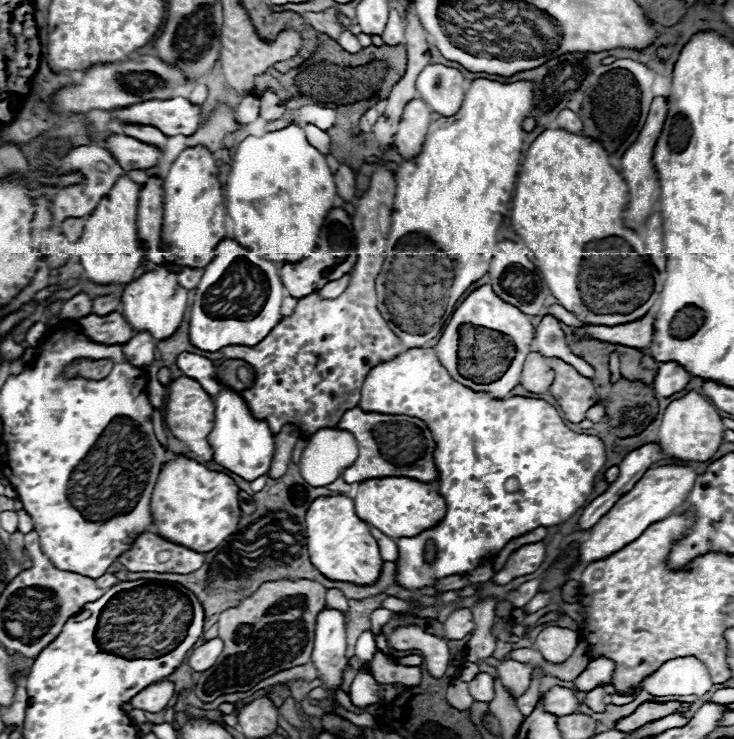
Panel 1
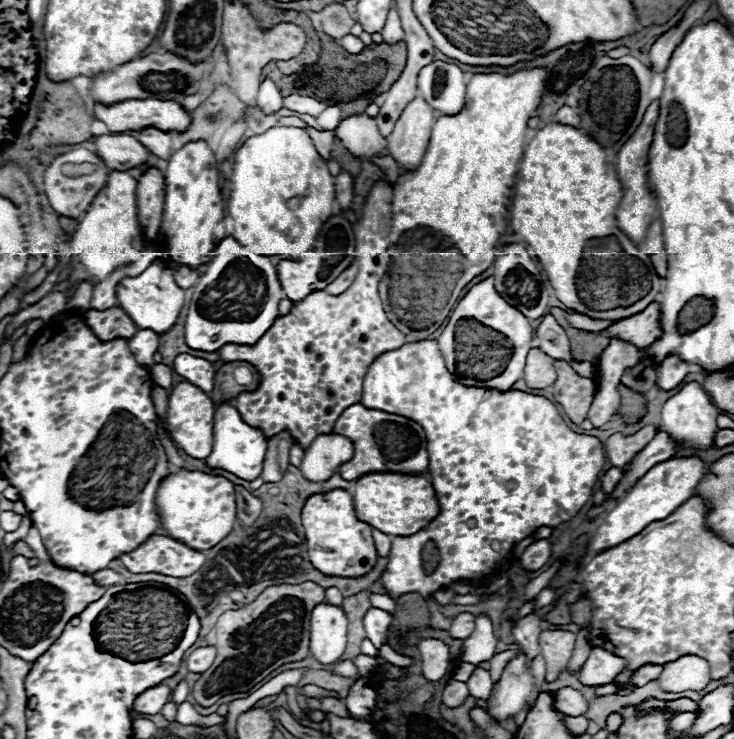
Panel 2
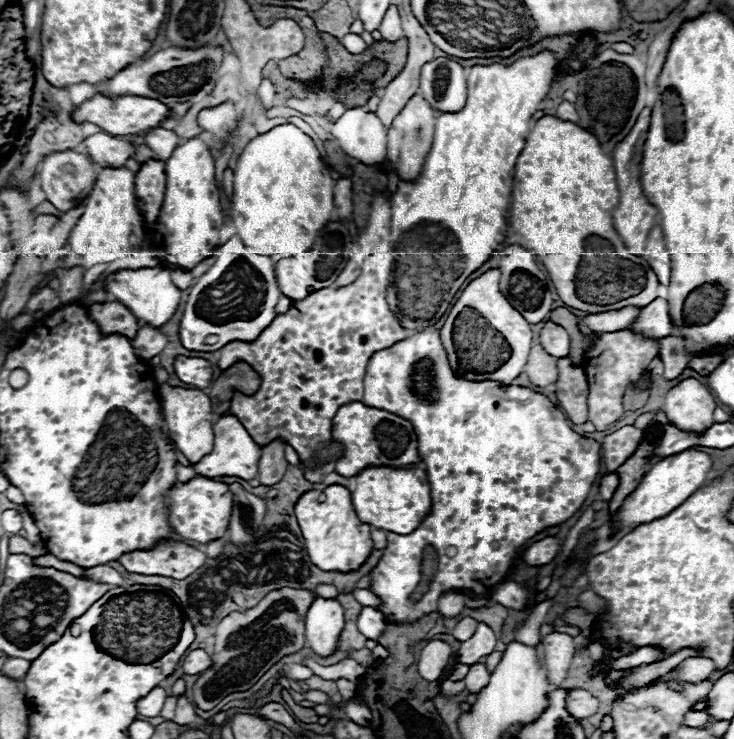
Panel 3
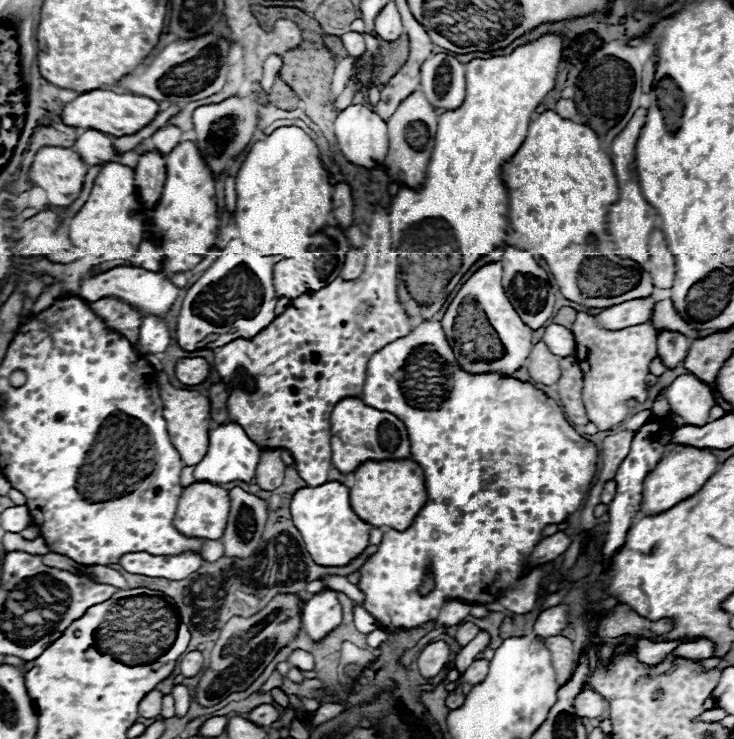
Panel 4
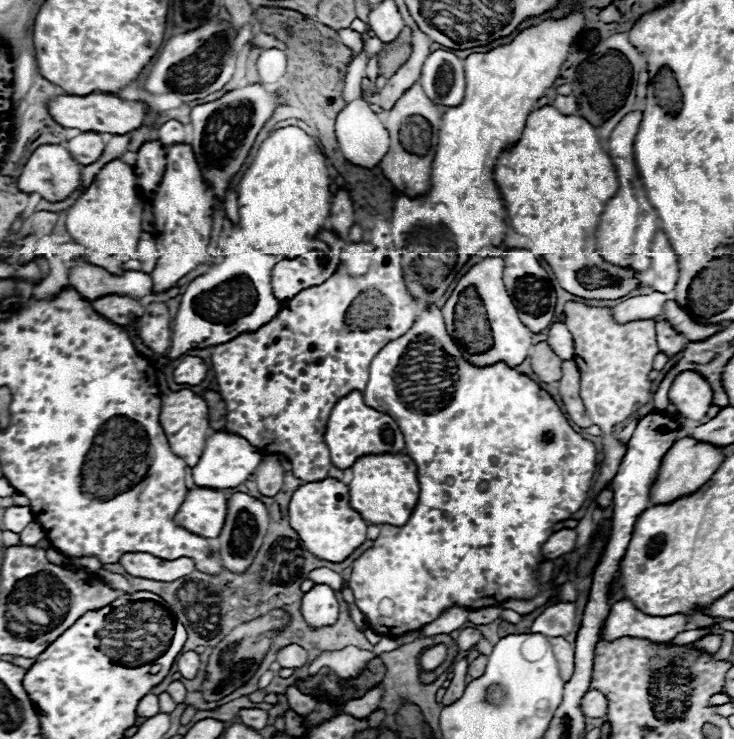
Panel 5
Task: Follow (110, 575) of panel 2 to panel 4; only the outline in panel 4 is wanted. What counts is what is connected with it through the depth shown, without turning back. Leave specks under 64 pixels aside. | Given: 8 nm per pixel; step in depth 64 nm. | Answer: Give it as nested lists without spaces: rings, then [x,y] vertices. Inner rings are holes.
[[[90,566],[86,568],[86,574],[96,580],[96,582],[102,582],[102,584],[110,584],[110,586],[116,586],[116,588],[128,588],[124,576],[108,566]]]

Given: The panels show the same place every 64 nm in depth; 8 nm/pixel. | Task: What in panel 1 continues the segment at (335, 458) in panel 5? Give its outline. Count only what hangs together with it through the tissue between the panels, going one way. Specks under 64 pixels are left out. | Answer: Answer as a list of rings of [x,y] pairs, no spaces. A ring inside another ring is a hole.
[[[356,406],[344,412],[342,420],[338,422],[338,428],[352,432],[358,442],[358,460],[342,472],[344,482],[352,484],[352,482],[364,482],[370,478],[388,478],[388,476],[404,476],[420,482],[438,480],[438,468],[434,464],[436,442],[430,428],[422,420],[404,414],[362,412]]]

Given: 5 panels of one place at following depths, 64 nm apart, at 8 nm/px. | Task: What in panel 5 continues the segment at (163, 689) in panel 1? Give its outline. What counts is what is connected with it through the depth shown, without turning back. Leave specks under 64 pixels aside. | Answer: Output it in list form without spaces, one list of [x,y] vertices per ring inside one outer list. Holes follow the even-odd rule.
[[[146,694],[146,696],[140,700],[138,708],[136,708],[136,714],[142,716],[142,718],[152,718],[152,716],[156,716],[158,712],[160,712],[160,704],[158,704],[158,696],[156,696],[156,694]]]

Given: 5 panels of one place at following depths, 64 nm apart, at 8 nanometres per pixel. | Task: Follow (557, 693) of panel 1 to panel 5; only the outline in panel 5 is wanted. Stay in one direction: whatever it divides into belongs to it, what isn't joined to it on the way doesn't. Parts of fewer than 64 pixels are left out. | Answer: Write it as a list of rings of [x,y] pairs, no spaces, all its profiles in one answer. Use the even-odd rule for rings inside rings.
[[[588,690],[584,694],[584,700],[580,702],[580,708],[582,708],[584,716],[600,718],[600,716],[604,716],[608,712],[608,700],[598,690]]]

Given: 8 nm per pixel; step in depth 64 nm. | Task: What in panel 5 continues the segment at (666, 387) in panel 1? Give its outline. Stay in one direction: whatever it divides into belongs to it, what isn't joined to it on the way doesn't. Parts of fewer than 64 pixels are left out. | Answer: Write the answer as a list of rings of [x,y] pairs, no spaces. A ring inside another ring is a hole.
[[[658,320],[658,324],[656,324],[656,338],[658,338],[658,344],[660,344],[660,352],[664,352],[668,358],[680,354],[684,350],[684,346],[686,346],[684,334],[676,332],[664,320]]]

